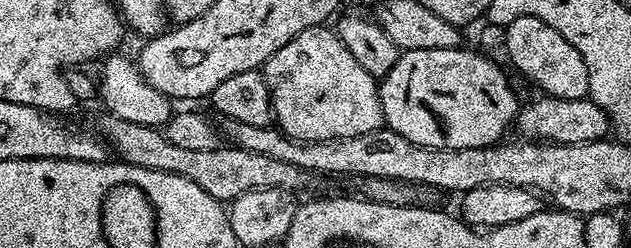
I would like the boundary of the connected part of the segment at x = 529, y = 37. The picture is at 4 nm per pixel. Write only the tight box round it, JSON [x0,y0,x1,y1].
[503,17,590,99]

